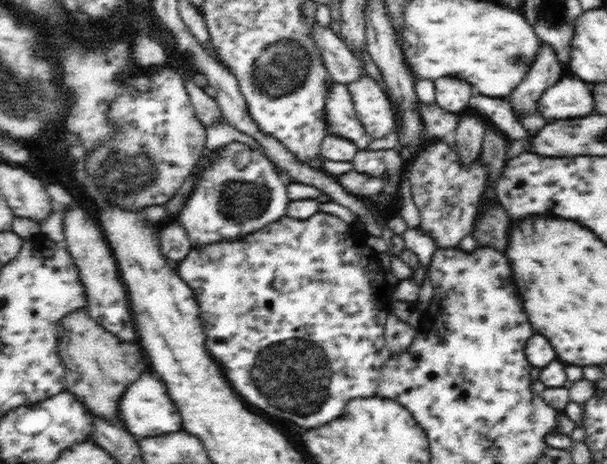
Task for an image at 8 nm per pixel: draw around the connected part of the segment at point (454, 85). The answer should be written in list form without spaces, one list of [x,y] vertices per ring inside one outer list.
[[[443,76],[434,81],[436,103],[447,112],[461,113],[468,106],[472,85],[460,78]]]

